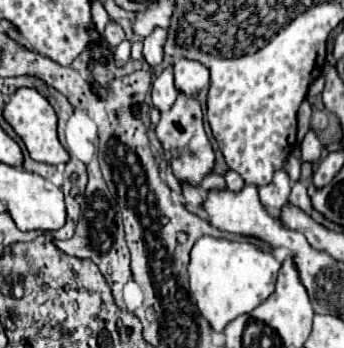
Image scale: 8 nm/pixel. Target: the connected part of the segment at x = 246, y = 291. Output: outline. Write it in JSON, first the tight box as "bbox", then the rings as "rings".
{"bbox":[190,237,280,331],"rings":[[[200,237],[190,253],[190,291],[196,297],[200,313],[208,319],[214,331],[224,327],[252,309],[256,309],[274,291],[280,263],[268,251],[258,249],[248,241],[230,241],[216,237]]]}

